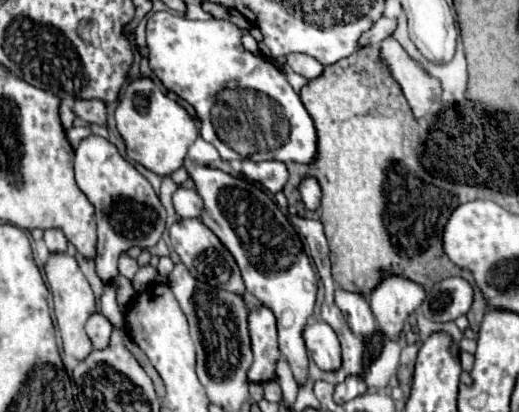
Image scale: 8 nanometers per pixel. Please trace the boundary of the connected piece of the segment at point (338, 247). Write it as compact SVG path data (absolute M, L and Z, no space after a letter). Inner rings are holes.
M357 49L351 57L325 67L321 77L309 81L301 89L301 101L317 129L317 155L311 165L287 163L289 181L283 193L289 201L291 215L297 213L301 217L315 217L325 225L335 283L343 291L361 293L365 297L387 275L401 275L425 289L431 289L443 277L463 277L475 289L473 275L469 275L469 271L461 271L457 265L445 259L441 231L445 227L445 219L451 215L451 209L471 199L491 199L491 189L447 183L421 169L417 159L421 153L421 147L417 147L417 143L421 143L415 131L419 129L417 121L409 111L409 103L405 103L405 95L401 95L401 87L397 87L397 83L385 75L385 67L381 67L381 59L377 59L377 49ZM305 177L315 177L321 185L323 195L317 211L309 211L301 201L299 183Z

